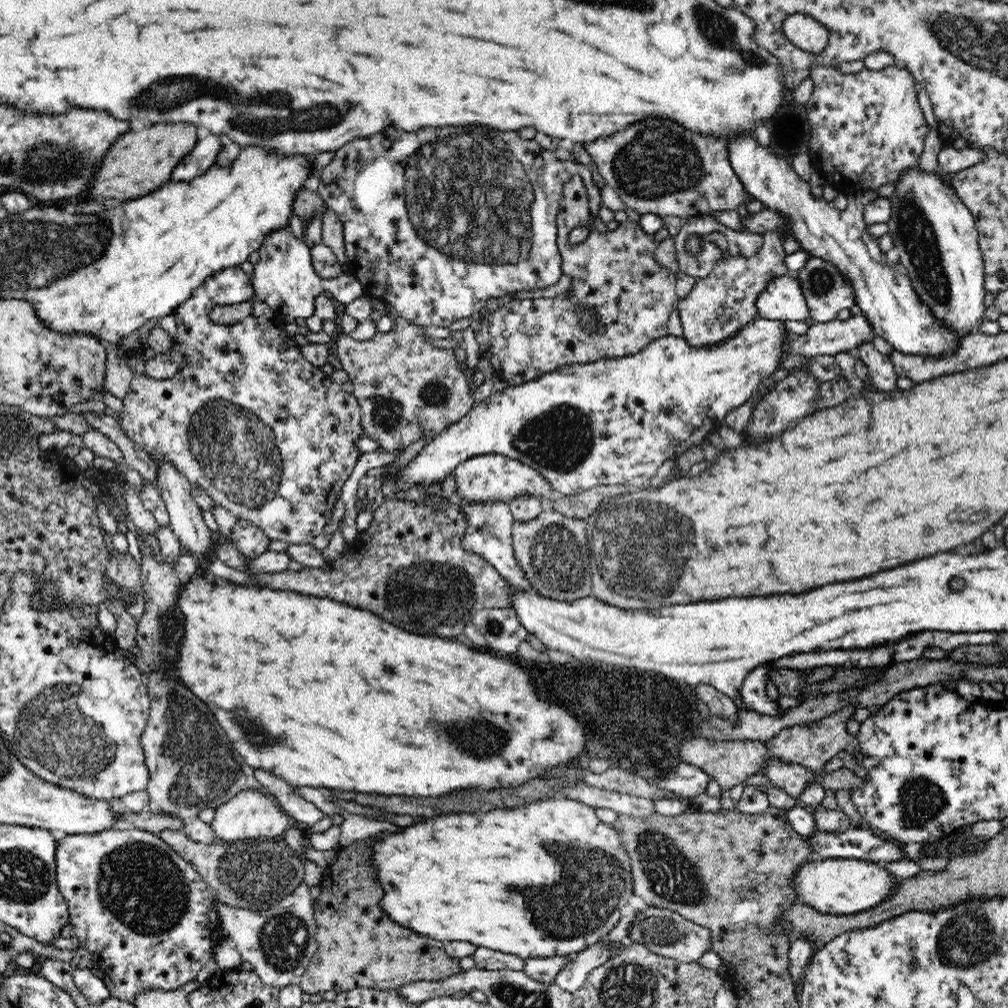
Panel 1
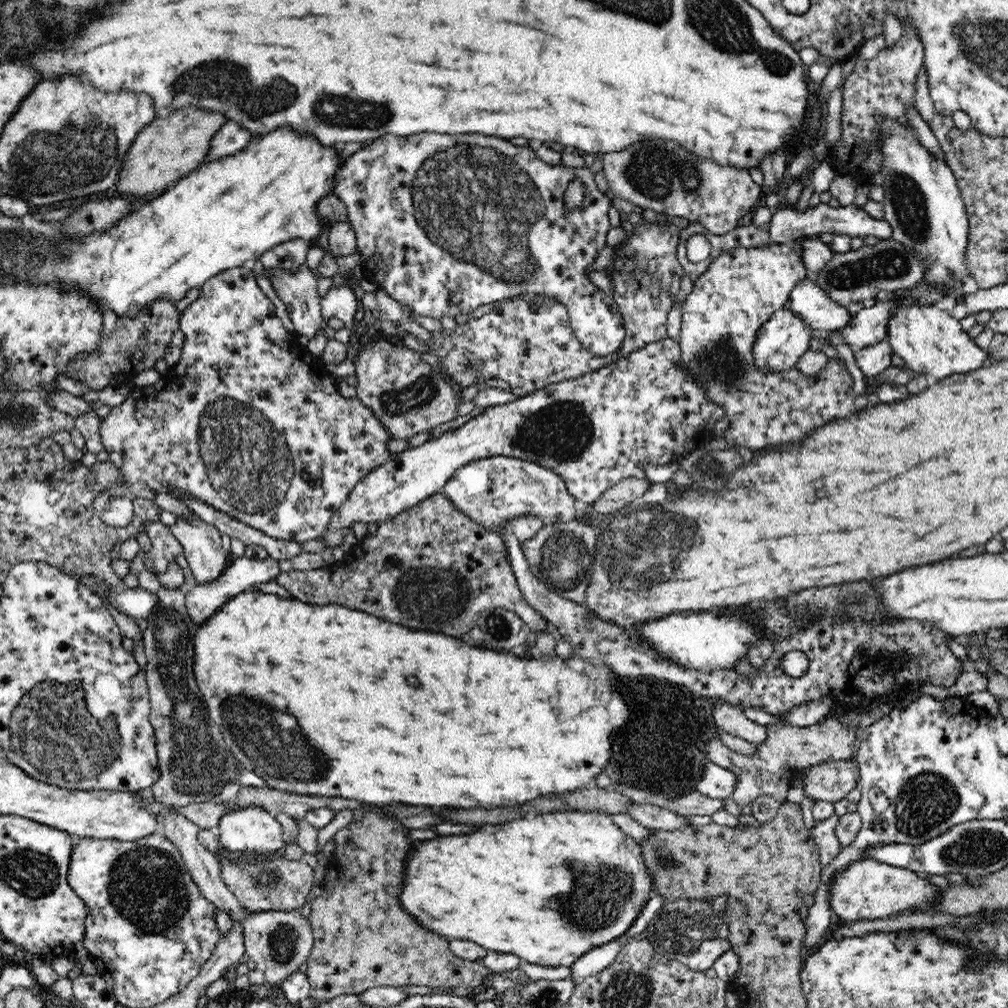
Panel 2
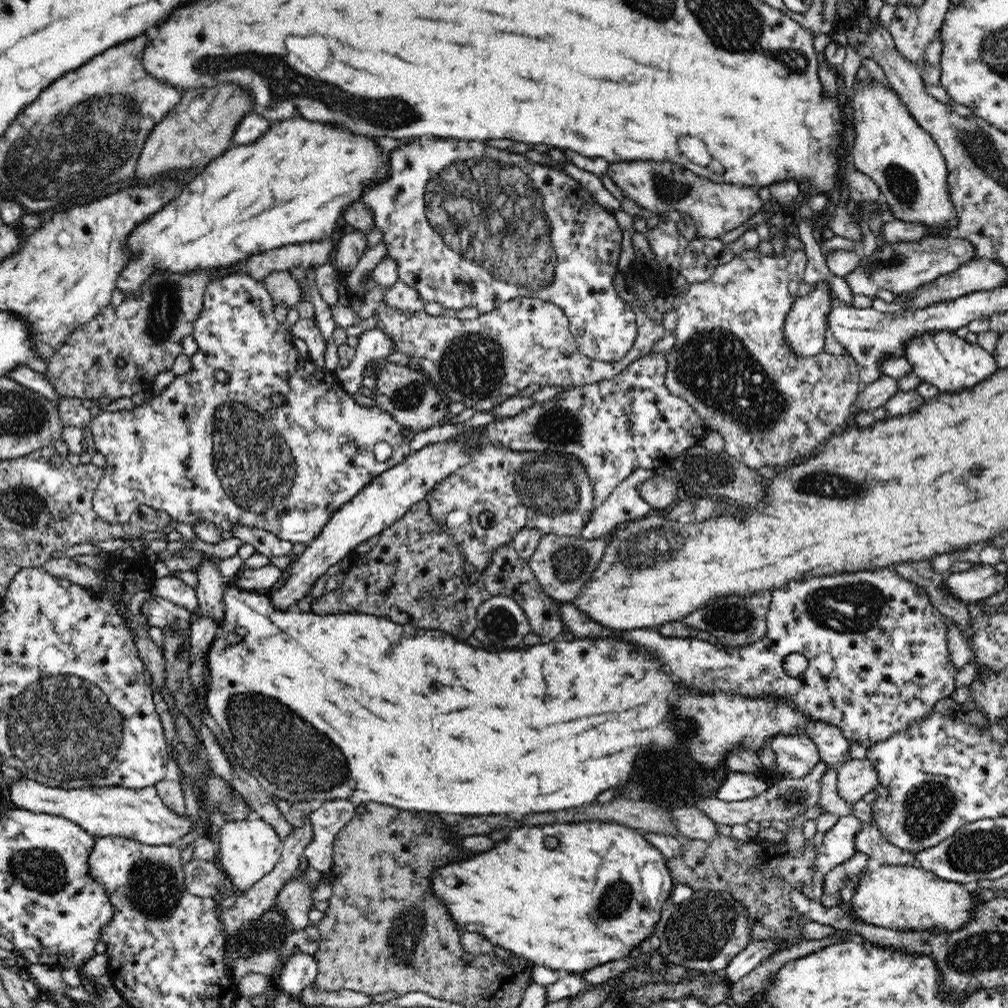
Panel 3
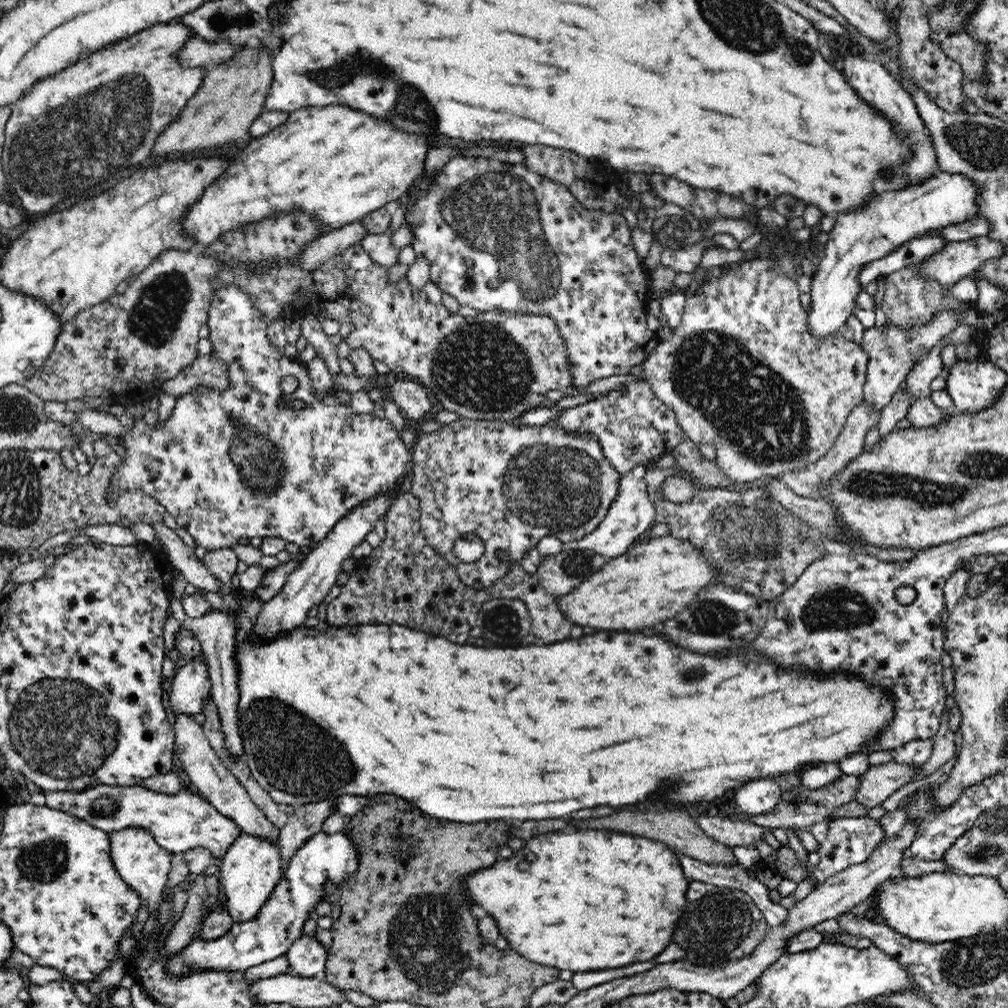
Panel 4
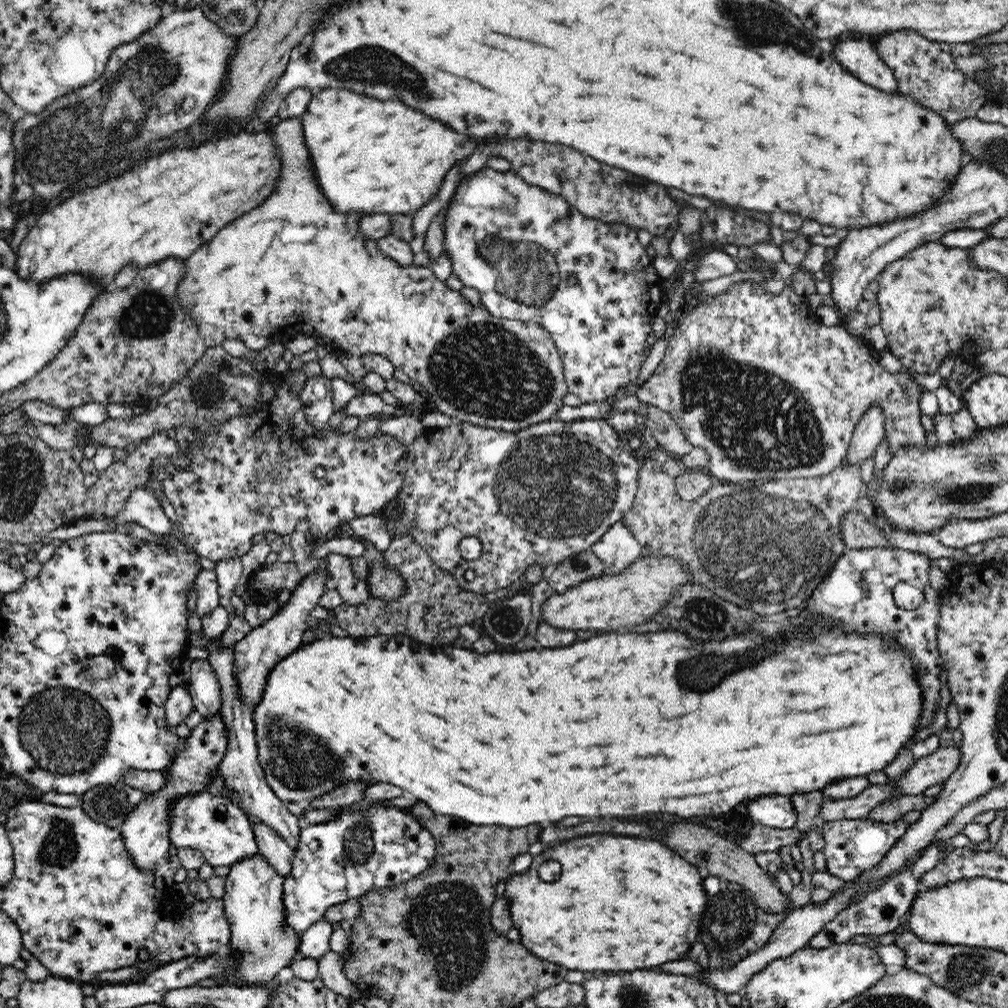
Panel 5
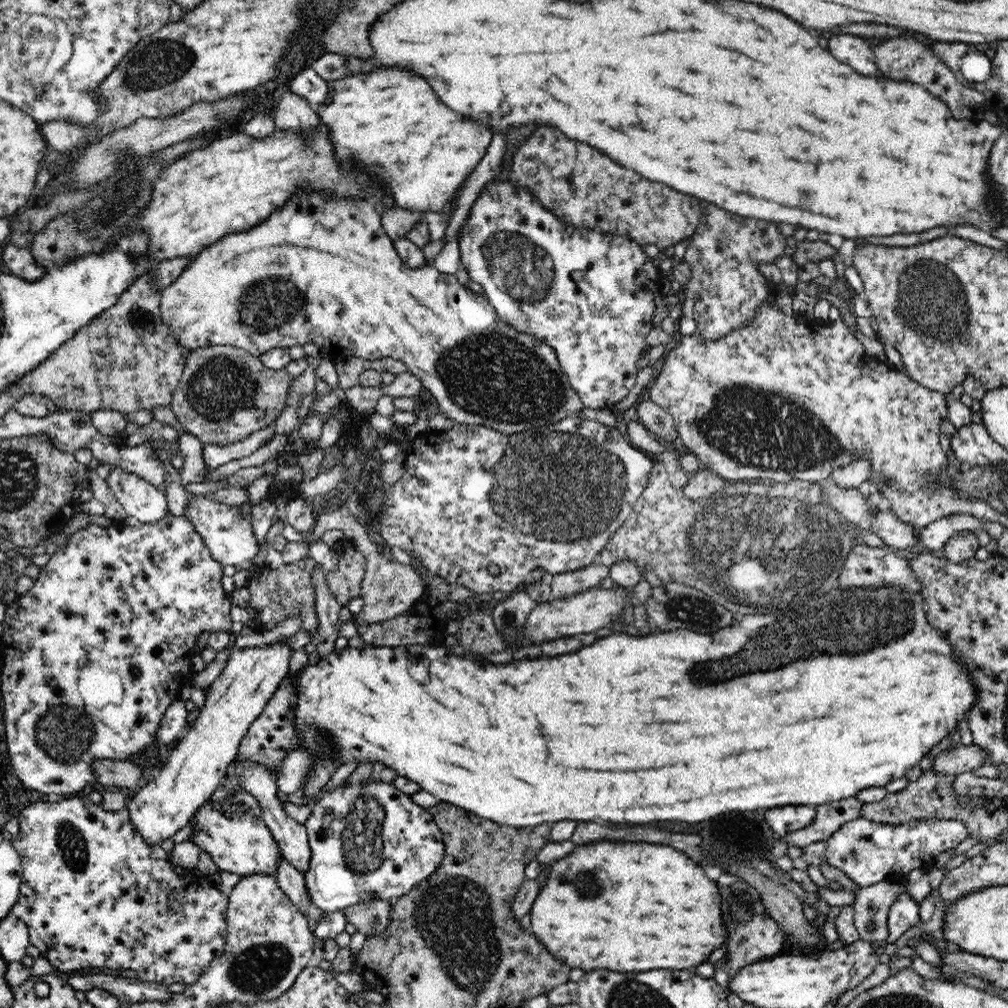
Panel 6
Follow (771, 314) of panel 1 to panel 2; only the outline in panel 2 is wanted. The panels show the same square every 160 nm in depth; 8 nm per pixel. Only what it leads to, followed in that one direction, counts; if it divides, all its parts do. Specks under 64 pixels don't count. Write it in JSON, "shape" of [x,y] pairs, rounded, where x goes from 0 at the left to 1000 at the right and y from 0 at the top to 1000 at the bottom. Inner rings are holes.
{"shape":[[[794,278],[783,291],[778,307],[790,311],[804,326],[828,330],[846,314],[839,305],[827,301],[806,278]]]}

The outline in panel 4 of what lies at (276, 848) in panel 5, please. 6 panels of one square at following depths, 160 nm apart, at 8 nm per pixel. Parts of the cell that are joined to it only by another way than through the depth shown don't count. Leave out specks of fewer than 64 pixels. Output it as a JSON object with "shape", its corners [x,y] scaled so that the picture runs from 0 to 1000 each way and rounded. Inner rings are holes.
{"shape":[[[177,708],[175,718],[172,720],[174,727],[174,744],[181,757],[182,764],[185,765],[188,776],[194,780],[198,791],[204,793],[216,806],[222,810],[229,811],[237,819],[240,826],[262,830],[274,836],[278,841],[277,827],[278,821],[272,819],[264,809],[251,796],[244,783],[236,777],[232,768],[228,767],[222,757],[218,755],[216,748],[203,730],[202,724],[198,718],[194,718],[190,710],[187,708]]]}

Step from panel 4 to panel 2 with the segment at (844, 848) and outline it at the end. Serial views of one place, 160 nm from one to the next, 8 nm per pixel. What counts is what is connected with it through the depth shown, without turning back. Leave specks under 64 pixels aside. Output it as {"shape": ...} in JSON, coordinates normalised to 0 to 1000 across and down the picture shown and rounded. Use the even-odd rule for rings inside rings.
{"shape":[[[827,808],[817,813],[809,813],[806,821],[803,821],[815,859],[825,856],[836,842],[827,825],[831,811]]]}

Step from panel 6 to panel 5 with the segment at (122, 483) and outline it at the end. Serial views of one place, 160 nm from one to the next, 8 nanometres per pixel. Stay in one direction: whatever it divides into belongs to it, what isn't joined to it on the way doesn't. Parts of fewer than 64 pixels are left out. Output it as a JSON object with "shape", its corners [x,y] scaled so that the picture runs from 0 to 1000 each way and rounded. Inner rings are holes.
{"shape":[[[147,476],[143,482],[135,484],[127,498],[123,500],[121,513],[125,517],[132,517],[139,522],[143,522],[145,526],[153,528],[153,530],[160,530],[171,526],[169,521],[170,516],[165,512],[163,505],[159,502],[159,499],[153,493],[153,488],[147,484]]]}

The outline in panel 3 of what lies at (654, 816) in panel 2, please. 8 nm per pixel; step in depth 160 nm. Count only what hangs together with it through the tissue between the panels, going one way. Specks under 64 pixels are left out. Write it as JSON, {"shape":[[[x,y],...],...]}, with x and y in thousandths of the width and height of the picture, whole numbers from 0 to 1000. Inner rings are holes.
{"shape":[[[689,800],[667,803],[664,809],[668,818],[672,821],[672,827],[679,833],[704,833],[714,827],[708,818],[710,815]]]}

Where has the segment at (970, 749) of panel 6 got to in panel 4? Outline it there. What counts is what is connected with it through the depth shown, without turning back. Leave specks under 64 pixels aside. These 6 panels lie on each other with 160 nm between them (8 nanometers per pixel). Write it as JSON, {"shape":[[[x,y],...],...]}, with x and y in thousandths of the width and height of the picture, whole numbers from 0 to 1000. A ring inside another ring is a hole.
{"shape":[[[897,757],[863,759],[853,770],[853,786],[848,794],[860,803],[871,800],[897,779],[907,776],[907,772],[913,768],[914,762]]]}

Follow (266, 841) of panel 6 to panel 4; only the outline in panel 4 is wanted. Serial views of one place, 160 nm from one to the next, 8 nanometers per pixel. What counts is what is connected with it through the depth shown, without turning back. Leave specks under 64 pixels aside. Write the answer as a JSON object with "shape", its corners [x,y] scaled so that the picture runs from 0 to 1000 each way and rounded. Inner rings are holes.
{"shape":[[[98,779],[81,786],[44,785],[35,794],[48,802],[60,803],[87,814],[93,821],[113,825],[121,821],[146,821],[161,842],[169,846],[186,845],[192,841],[207,844],[217,856],[230,837],[236,833],[239,822],[229,811],[216,806],[196,787],[183,786],[166,790],[141,780],[123,781]]]}

